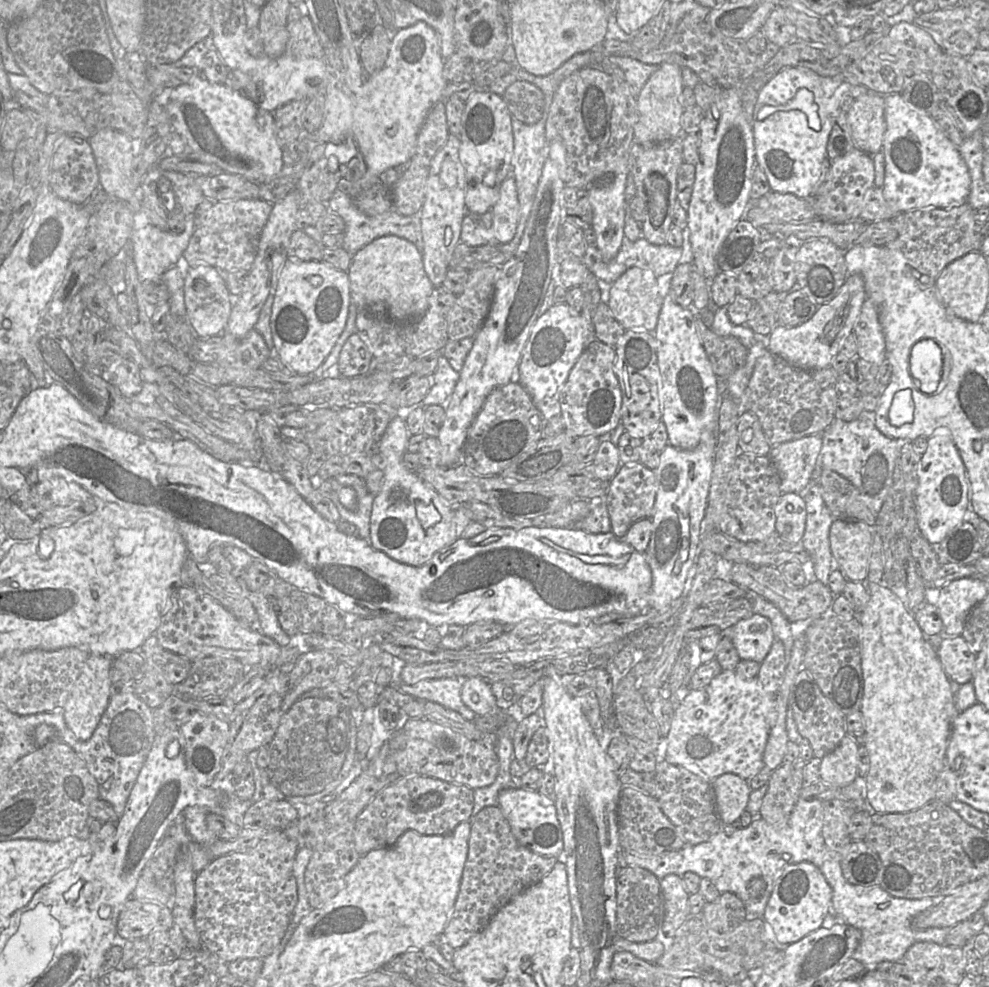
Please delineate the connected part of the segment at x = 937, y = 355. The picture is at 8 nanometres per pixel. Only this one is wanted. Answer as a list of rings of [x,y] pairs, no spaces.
[[[922,339],[911,349],[909,371],[916,386],[926,394],[935,394],[943,367],[942,347],[932,339]]]

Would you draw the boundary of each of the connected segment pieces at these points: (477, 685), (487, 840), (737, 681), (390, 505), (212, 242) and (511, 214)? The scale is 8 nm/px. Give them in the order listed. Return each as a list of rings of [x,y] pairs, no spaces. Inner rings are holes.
[[[480,677],[462,679],[461,698],[463,703],[477,716],[505,712],[497,706],[490,683]]]
[[[498,805],[484,807],[470,820],[468,855],[459,892],[441,933],[454,949],[463,946],[481,931],[502,906],[527,887],[539,882],[558,862],[556,857],[545,857],[520,845]]]
[[[735,670],[722,671],[707,686],[699,690],[691,690],[684,700],[676,705],[671,729],[665,738],[664,760],[687,769],[709,783],[724,773],[752,779],[765,766],[763,754],[769,731],[776,718],[775,695],[766,692],[757,678],[744,679]]]
[[[396,415],[378,443],[384,481],[373,501],[369,543],[398,562],[422,566],[459,537],[454,530],[454,507],[404,465],[409,437],[405,420]]]
[[[238,199],[215,201],[204,221],[190,238],[183,256],[190,267],[207,264],[221,272],[234,270],[249,271],[254,263],[263,228],[272,211],[273,204],[263,199]]]
[[[512,175],[502,182],[499,199],[491,211],[495,242],[509,243],[515,236],[519,218],[519,200],[515,178]]]

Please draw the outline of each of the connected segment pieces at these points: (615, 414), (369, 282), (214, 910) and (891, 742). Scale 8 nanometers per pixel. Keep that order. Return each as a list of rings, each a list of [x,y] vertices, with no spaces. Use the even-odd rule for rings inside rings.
[[[593,340],[571,369],[557,396],[561,407],[564,431],[573,437],[596,435],[607,438],[621,421],[621,388],[615,374],[616,353],[614,347]]]
[[[393,235],[379,237],[356,252],[347,273],[351,299],[357,308],[369,310],[385,306],[390,317],[399,322],[421,316],[434,289],[424,270],[420,249]]]
[[[306,816],[299,818],[287,828],[270,830],[255,847],[219,856],[197,873],[195,923],[202,940],[202,947],[224,962],[251,958],[264,959],[273,952],[285,935],[297,903],[298,892],[293,865],[310,825],[311,818]]]
[[[866,583],[868,586],[870,599],[864,610],[857,614],[857,618],[862,627],[862,675],[863,675],[863,698],[860,712],[865,722],[865,742],[863,746],[868,751],[870,767],[864,777],[865,797],[870,811],[876,813],[902,813],[919,809],[927,803],[936,799],[936,781],[945,768],[945,756],[951,734],[953,718],[958,713],[955,708],[955,692],[951,687],[950,679],[946,675],[941,663],[936,655],[936,648],[930,643],[918,626],[914,614],[905,607],[902,601],[892,590],[886,586],[876,583]]]

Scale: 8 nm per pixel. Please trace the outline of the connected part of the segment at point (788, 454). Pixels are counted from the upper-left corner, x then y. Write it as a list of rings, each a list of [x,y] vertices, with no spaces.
[[[821,434],[772,446],[769,457],[778,472],[782,493],[799,493],[809,484],[821,448]]]

